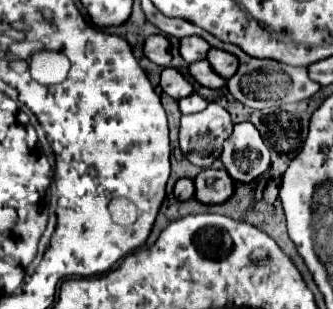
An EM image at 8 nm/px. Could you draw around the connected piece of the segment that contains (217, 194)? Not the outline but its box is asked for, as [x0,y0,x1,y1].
[195,170,235,204]

